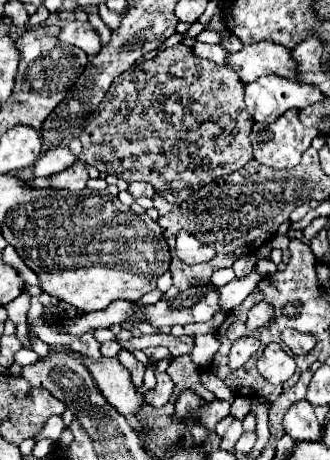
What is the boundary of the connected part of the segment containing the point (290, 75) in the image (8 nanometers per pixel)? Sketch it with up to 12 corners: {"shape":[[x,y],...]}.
{"shape":[[273,43],[247,45],[229,55],[239,81],[261,75],[297,79],[291,51]]}

